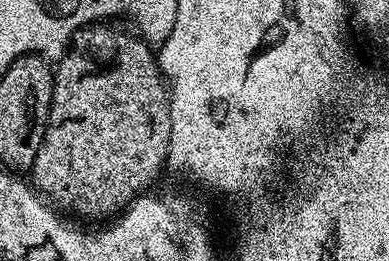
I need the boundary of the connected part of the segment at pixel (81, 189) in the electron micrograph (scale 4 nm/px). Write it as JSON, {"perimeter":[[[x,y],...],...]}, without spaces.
{"perimeter":[[[91,23],[76,30],[74,32],[74,40],[67,48],[65,57],[57,62],[54,69],[54,90],[52,91],[50,122],[46,128],[44,143],[40,143],[40,151],[36,155],[32,170],[32,184],[43,198],[49,199],[55,206],[61,207],[63,210],[79,209],[86,217],[107,216],[106,218],[109,218],[111,215],[121,213],[130,202],[143,196],[149,190],[146,188],[161,175],[162,168],[167,168],[170,156],[170,132],[172,131],[170,90],[165,77],[162,75],[162,68],[158,66],[155,50],[147,42],[143,41],[141,36],[135,35],[133,32],[130,32],[131,34],[125,33],[122,29],[113,29],[110,25],[113,24]]]}

